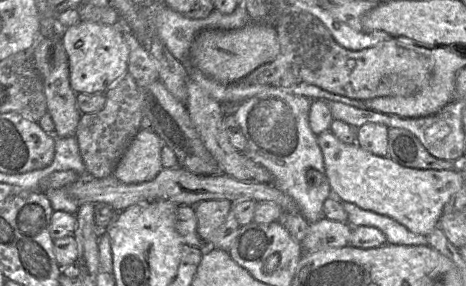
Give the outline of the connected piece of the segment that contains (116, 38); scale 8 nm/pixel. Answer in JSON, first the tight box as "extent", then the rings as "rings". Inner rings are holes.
{"extent":[61,22,129,93],"rings":[[[80,22],[61,31],[68,56],[70,85],[76,93],[105,93],[128,71],[129,47],[122,25]]]}

